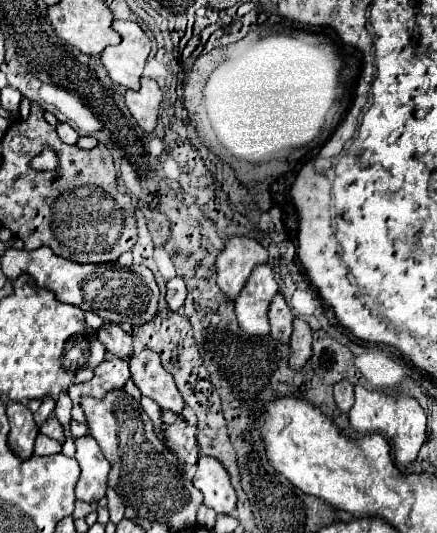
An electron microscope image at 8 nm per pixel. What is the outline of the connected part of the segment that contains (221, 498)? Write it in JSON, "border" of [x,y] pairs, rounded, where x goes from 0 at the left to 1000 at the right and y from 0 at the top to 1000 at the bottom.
{"border":[[[460,856],[451,863],[451,886],[446,886],[442,908],[465,923],[474,953],[510,964],[524,964],[538,957],[542,931],[533,912],[524,908],[524,889],[501,863]]]}

